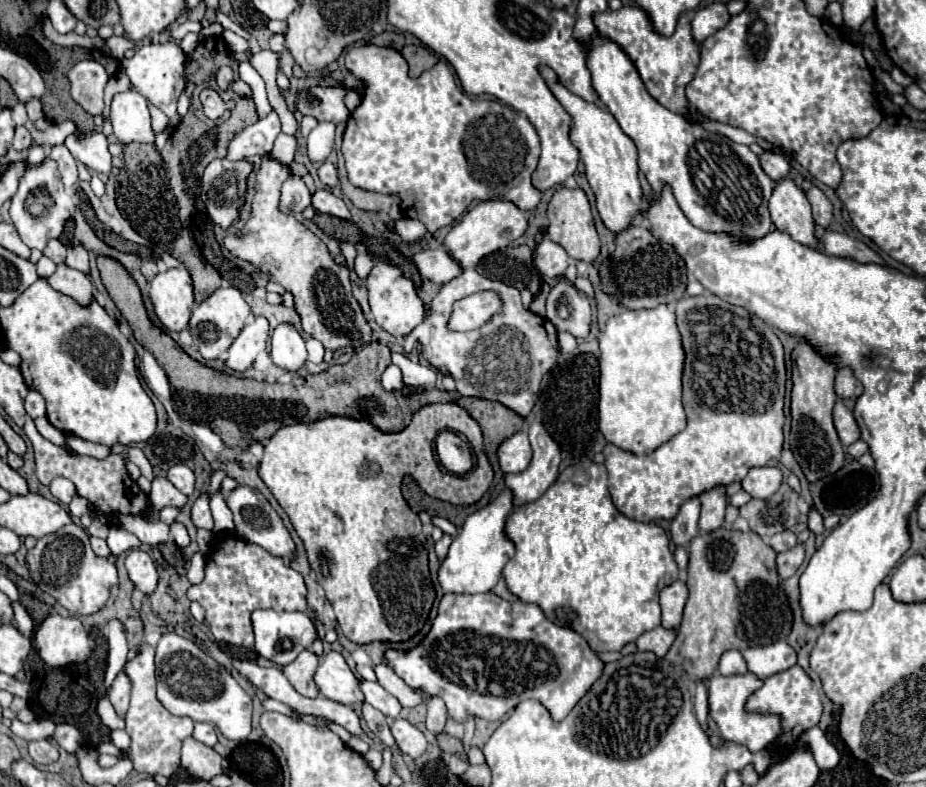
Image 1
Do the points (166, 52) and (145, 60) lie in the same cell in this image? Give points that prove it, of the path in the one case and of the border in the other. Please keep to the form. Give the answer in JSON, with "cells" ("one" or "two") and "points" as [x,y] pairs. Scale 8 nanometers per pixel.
{"cells":"one","points":[[156,57]]}

